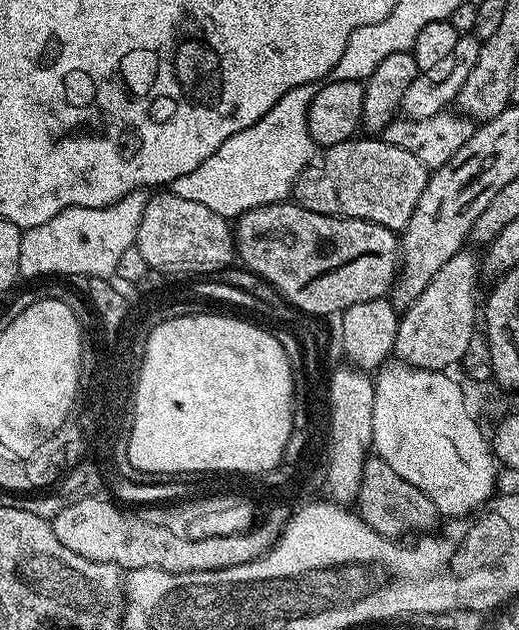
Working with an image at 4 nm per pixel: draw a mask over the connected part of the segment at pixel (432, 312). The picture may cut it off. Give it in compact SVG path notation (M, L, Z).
M469 250L457 252L440 270L424 294L412 302L401 313L392 349L393 355L404 364L413 368L433 368L435 370L453 369L464 358L468 342L476 333L474 323L480 320L480 296L478 300L478 276L480 277L480 260Z

